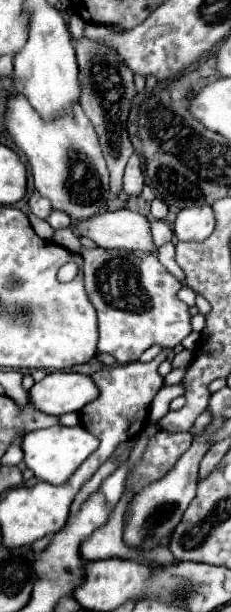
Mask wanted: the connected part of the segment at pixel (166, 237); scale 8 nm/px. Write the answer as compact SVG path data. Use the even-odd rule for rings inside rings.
M151 221L151 235L155 245L163 245L173 239L173 231L165 221Z

